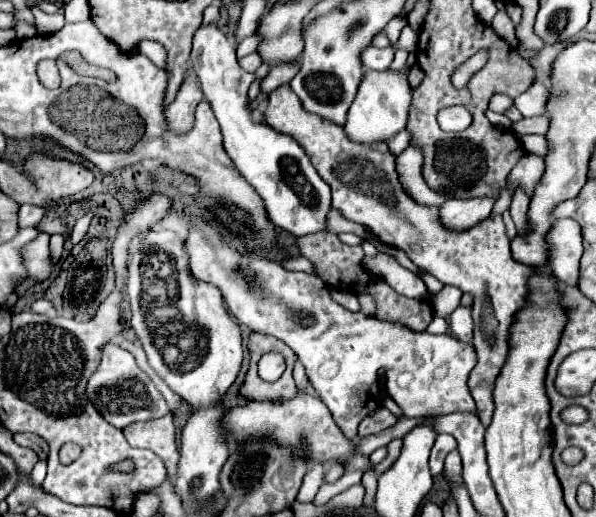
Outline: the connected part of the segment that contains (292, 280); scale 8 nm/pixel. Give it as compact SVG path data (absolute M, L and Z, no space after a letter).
M201 218L191 220L187 252L191 274L221 290L229 312L237 322L249 326L253 332L275 336L295 350L305 366L307 378L319 398L323 396L321 402L329 408L345 438L353 440L359 422L367 414L379 410L380 369L385 376L387 394L399 404L407 418L449 412L477 414L467 388L469 372L477 362L473 346L463 344L449 334L415 334L401 324L381 322L375 316L365 316L361 312L349 312L331 300L329 286L321 278L291 272L273 260L229 248L223 244L221 234Z

